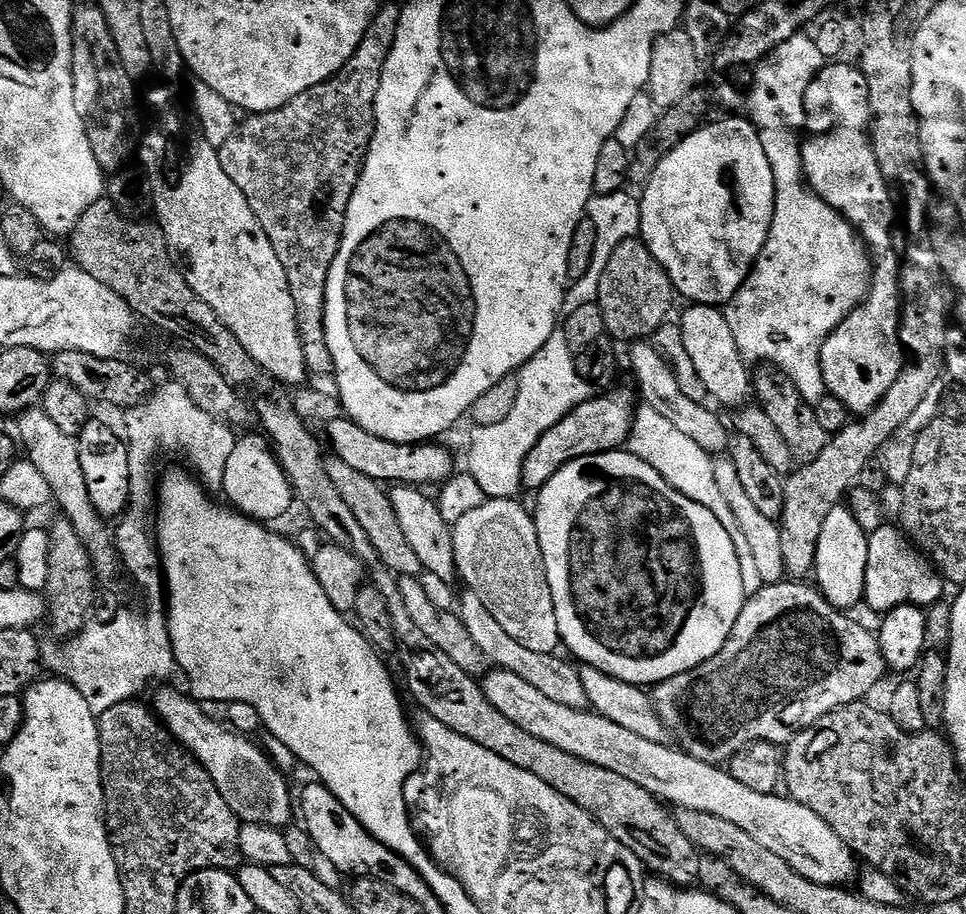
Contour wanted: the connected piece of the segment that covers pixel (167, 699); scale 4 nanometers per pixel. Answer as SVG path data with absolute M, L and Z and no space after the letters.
M164 686L157 691L161 692L157 694L154 703L154 711L160 723L214 778L214 784L237 818L246 824L261 824L281 830L289 827L293 823L294 792L288 789L289 777L276 767L272 757L257 741L256 744L252 741L255 739L233 732L231 727L211 720L191 695L183 696L168 687L172 686Z

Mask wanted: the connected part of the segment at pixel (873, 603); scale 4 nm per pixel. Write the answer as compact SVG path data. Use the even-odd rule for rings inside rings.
M885 526L879 528L878 530L874 530L868 537L868 561L866 562L866 586L864 587L864 599L863 603L865 605L869 604L870 607L873 608L874 611L879 612L879 614L885 614L894 610L896 607L900 607L903 604L913 604L913 606L918 607L920 609L927 609L929 605L936 604L945 599L946 594L944 594L944 588L946 589L946 581L943 576L940 575L939 572L936 571L936 565L932 563L931 560L928 559L927 556L924 555L923 552L920 551L919 548L916 547L915 544L912 543L911 540L908 539L907 535L899 527L893 526Z

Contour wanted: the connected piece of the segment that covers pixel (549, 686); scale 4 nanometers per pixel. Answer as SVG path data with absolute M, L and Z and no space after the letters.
M468 590L465 593L465 596L463 593L458 600L458 615L466 626L466 630L470 630L470 635L474 638L478 648L482 650L484 659L489 665L518 674L518 678L530 682L530 686L534 686L534 690L546 694L546 698L559 702L562 706L583 709L589 707L586 686L582 686L580 668L571 659L563 660L560 654L551 652L538 654L538 650L530 650L527 646L522 646L522 642L510 638L510 634L506 634L506 630L502 630L498 618L494 618L494 614L490 614L490 610L486 610L486 602L482 602L482 598L477 592Z

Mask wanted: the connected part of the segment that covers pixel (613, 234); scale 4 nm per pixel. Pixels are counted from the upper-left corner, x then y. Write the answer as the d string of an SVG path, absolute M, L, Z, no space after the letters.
M621 190L608 195L593 195L587 203L585 217L594 223L597 231L597 241L594 242L594 258L591 259L590 269L582 278L573 281L567 294L564 296L562 310L559 311L559 321L570 318L579 307L592 305L598 302L598 288L601 286L602 274L614 250L624 241L635 239L641 228L641 206L639 199L630 195L626 190Z

